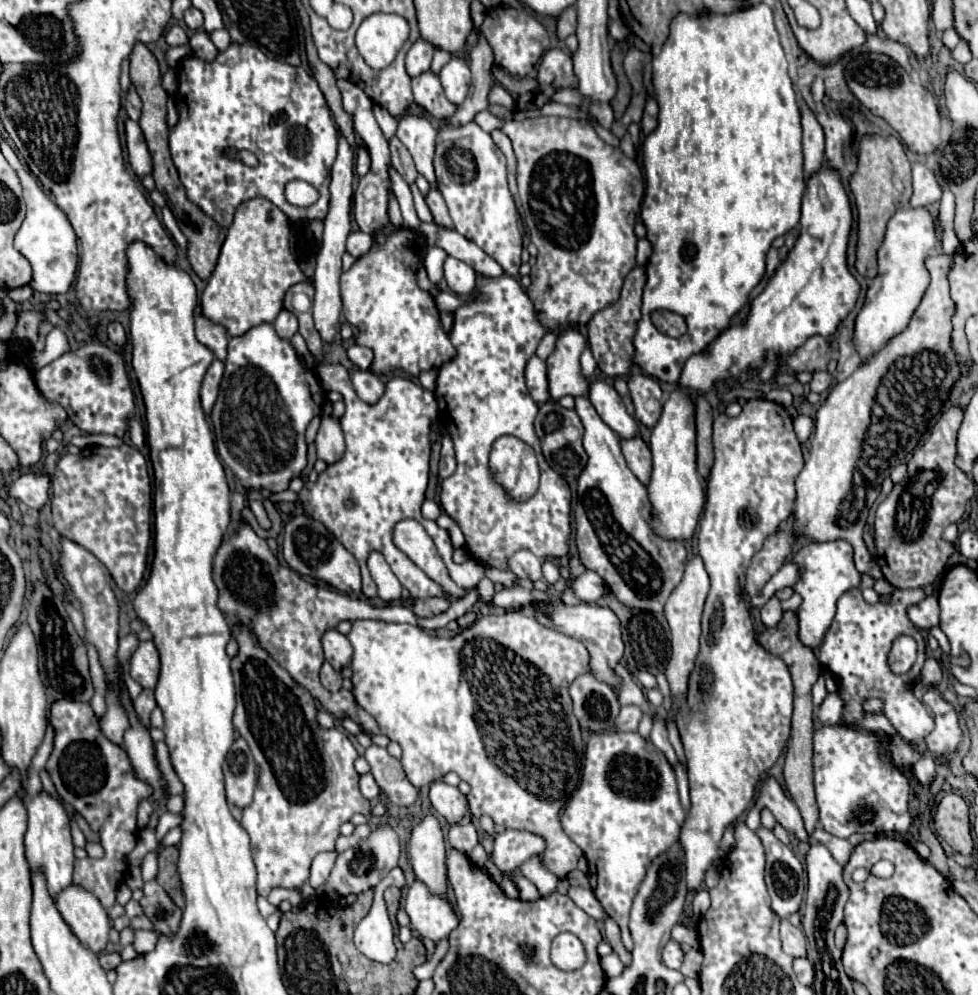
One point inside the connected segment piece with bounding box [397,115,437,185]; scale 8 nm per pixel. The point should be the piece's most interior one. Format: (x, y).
(416, 133)

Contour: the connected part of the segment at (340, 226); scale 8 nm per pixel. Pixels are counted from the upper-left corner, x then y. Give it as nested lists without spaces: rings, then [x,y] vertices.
[[[339,133],[339,149],[337,159],[331,167],[331,201],[329,201],[329,215],[325,217],[325,231],[323,231],[323,243],[317,253],[317,269],[313,277],[315,285],[315,297],[313,297],[313,319],[315,327],[321,333],[323,341],[333,341],[339,327],[339,315],[341,315],[341,295],[339,295],[339,277],[341,277],[341,257],[345,253],[345,241],[351,233],[351,197],[353,197],[353,161],[355,151],[347,143],[347,139]]]

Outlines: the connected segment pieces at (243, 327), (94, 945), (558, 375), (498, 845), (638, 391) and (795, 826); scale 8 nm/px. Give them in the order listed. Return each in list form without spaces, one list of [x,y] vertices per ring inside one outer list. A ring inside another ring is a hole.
[[[265,197],[243,201],[235,209],[215,271],[201,295],[203,315],[223,325],[229,335],[243,335],[265,321],[273,323],[283,309],[287,289],[295,283],[307,281],[297,265],[297,259],[291,255],[289,235],[291,223],[277,205]]]
[[[69,885],[57,899],[57,911],[61,913],[63,921],[69,925],[69,929],[73,931],[73,935],[95,955],[101,955],[109,943],[109,919],[107,919],[107,911],[101,907],[99,899],[93,897],[91,893],[87,893],[85,889],[77,887],[77,885]]]
[[[567,327],[557,335],[555,351],[547,359],[547,371],[549,371],[549,391],[551,397],[557,401],[563,395],[589,395],[589,379],[583,377],[579,357],[585,349],[587,341],[585,335],[579,329]]]
[[[505,829],[503,833],[495,835],[495,847],[493,847],[493,855],[489,859],[505,873],[501,889],[507,897],[515,897],[515,899],[519,897],[519,891],[517,891],[515,883],[511,881],[509,873],[515,871],[529,857],[541,853],[543,849],[545,849],[545,841],[527,831]]]
[[[631,375],[627,385],[635,405],[635,419],[645,427],[653,427],[659,421],[663,409],[663,391],[659,383],[647,375]]]
[[[767,775],[757,791],[757,799],[755,799],[755,805],[751,807],[751,811],[747,813],[747,827],[757,831],[759,829],[759,813],[761,809],[769,809],[775,819],[789,831],[789,833],[795,833],[799,837],[799,841],[809,841],[809,835],[803,827],[803,819],[799,815],[799,809],[797,805],[789,799],[789,795],[783,791],[783,787],[779,785],[779,781],[771,775]]]

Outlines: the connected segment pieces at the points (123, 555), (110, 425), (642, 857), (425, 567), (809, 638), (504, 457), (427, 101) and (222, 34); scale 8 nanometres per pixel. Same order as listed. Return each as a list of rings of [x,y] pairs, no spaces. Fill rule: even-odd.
[[[123,443],[123,447],[87,447],[79,455],[63,455],[57,463],[53,475],[53,495],[51,495],[51,513],[55,529],[89,549],[111,573],[117,587],[125,593],[131,593],[139,587],[147,563],[147,547],[151,539],[151,483],[147,473],[147,461],[133,445]],[[125,509],[133,509],[133,517]]]
[[[85,345],[69,351],[35,373],[37,387],[45,397],[61,403],[69,419],[85,433],[103,433],[125,437],[127,417],[133,415],[133,393],[129,387],[125,363],[119,353],[103,345]]]
[[[593,733],[587,743],[579,789],[561,813],[567,837],[581,847],[591,863],[591,885],[601,907],[621,927],[625,947],[631,951],[629,909],[651,861],[677,839],[685,811],[679,801],[673,767],[665,755],[639,733]]]
[[[415,519],[399,521],[399,523],[395,525],[395,529],[393,529],[393,543],[395,543],[395,547],[397,547],[399,551],[403,551],[428,577],[440,585],[443,585],[443,589],[447,595],[454,598],[461,598],[465,595],[466,592],[464,591],[463,594],[457,584],[449,576],[443,559],[441,559],[439,553],[437,553],[437,549],[435,549],[435,545],[433,545],[431,537],[429,537],[427,531],[423,529],[423,525],[419,525],[419,521],[415,521]]]
[[[825,541],[825,543],[809,543],[803,549],[799,549],[793,557],[795,563],[803,567],[801,577],[797,585],[793,587],[801,597],[803,603],[797,609],[799,617],[799,639],[815,649],[819,647],[825,631],[829,629],[833,617],[835,617],[835,603],[837,599],[849,591],[851,587],[861,585],[861,573],[853,565],[853,547],[847,541]]]
[[[499,437],[493,443],[489,467],[495,479],[517,501],[529,499],[539,487],[539,465],[535,451],[517,437]]]
[[[431,71],[413,79],[413,95],[415,95],[415,103],[435,119],[447,119],[453,115],[455,109],[459,108],[458,105],[447,101],[439,77],[433,75]]]
[[[221,29],[221,31],[215,31],[215,33],[211,33],[211,41],[213,41],[213,45],[217,47],[217,51],[223,51],[223,49],[227,49],[227,45],[231,45],[229,33],[227,33],[225,29]]]

